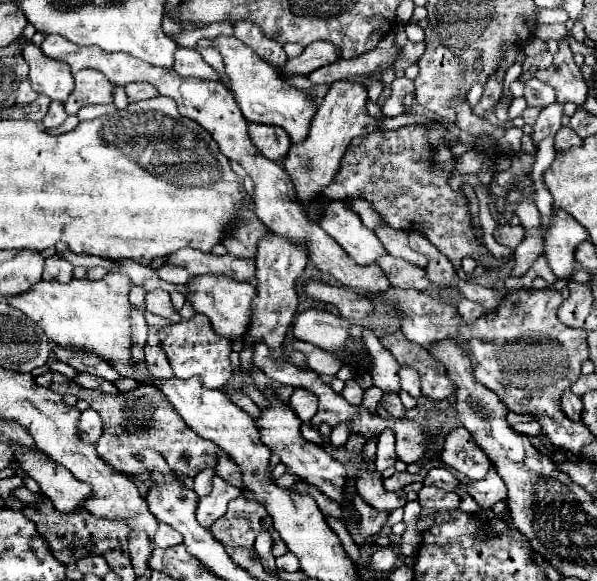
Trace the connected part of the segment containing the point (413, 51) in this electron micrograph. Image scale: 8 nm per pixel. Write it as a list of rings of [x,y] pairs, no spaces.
[[[408,41],[408,43],[404,45],[404,53],[402,53],[402,57],[396,61],[396,69],[406,69],[408,65],[416,63],[416,61],[422,57],[424,51],[426,51],[424,41],[420,41],[420,43],[412,43],[412,41]]]

